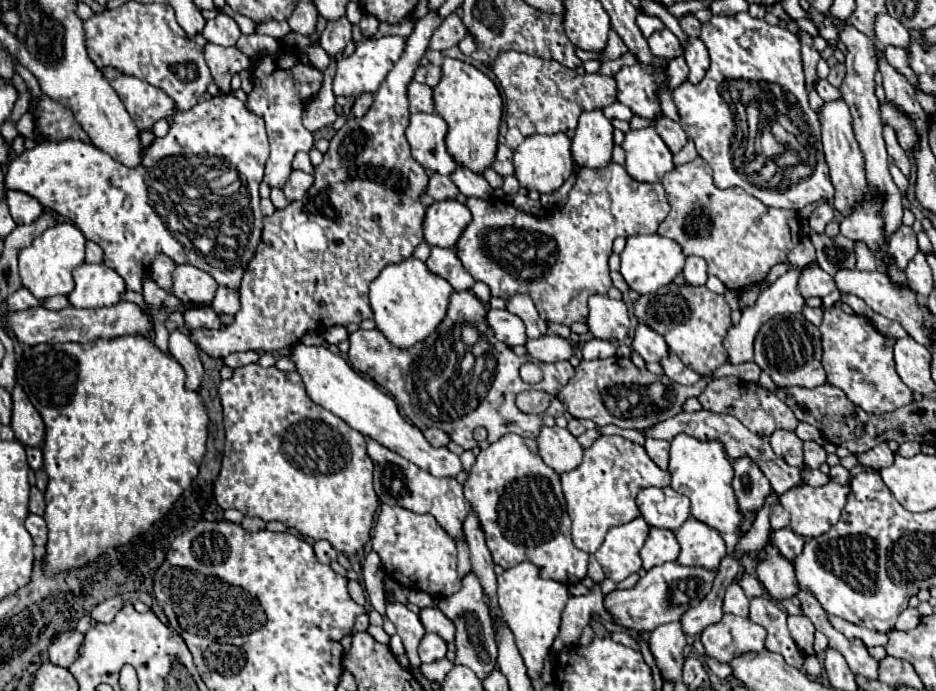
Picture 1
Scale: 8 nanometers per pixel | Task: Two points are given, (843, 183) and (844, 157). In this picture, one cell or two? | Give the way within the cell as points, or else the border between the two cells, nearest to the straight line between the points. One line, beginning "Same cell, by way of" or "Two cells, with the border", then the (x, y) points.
Same cell, by way of (844, 177)

